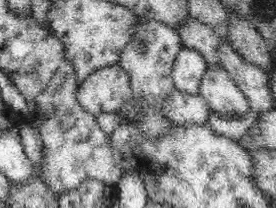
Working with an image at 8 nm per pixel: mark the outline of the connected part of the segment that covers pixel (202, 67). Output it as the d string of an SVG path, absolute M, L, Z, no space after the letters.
M183 48L176 56L172 76L175 90L186 94L199 94L201 80L208 70L204 57L191 48Z

